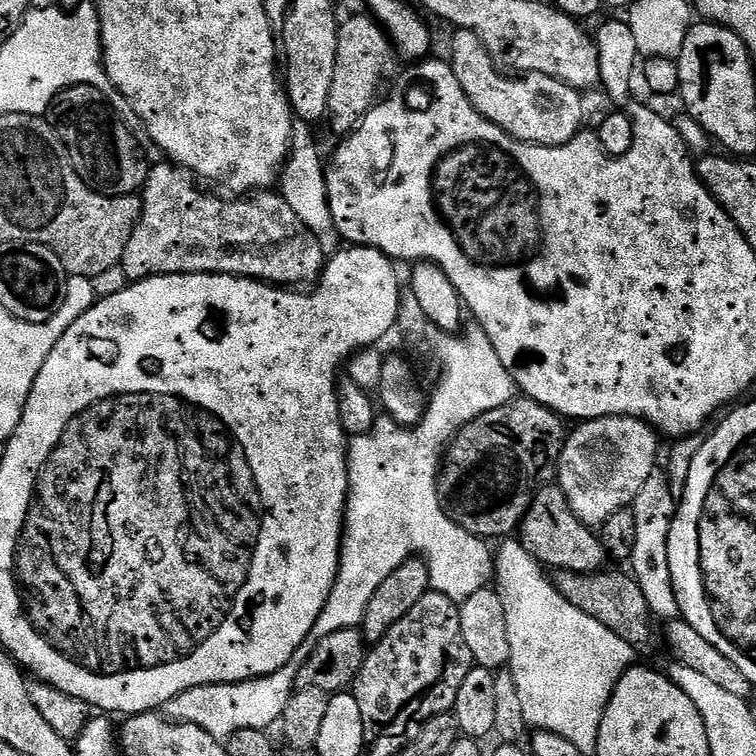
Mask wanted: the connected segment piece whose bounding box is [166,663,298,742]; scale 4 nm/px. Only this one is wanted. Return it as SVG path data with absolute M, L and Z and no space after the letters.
M295 663L282 666L269 676L256 680L243 680L237 684L207 684L178 694L166 705L171 719L182 724L193 724L206 730L217 740L227 741L238 730L247 728L271 729L271 724L281 719L290 702L293 692L298 688L298 668Z

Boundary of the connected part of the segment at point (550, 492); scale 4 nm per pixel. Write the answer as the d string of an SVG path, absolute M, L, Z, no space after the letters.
M555 483L545 484L532 497L530 510L524 515L524 520L518 529L518 539L525 550L533 556L545 569L559 570L561 572L598 572L609 563L610 557L602 546L599 535L589 525L581 522L574 510L570 508L570 502L559 486Z

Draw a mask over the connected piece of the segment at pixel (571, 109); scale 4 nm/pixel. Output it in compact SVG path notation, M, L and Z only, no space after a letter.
M470 30L453 31L450 63L466 96L478 112L514 138L542 146L562 146L585 127L581 93L561 80L537 72L523 78L505 74L492 61L482 38Z

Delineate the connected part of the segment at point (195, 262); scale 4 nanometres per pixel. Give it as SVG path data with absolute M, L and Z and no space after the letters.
M171 162L163 163L164 164L153 163L148 169L148 177L142 189L140 217L134 226L134 230L130 234L130 242L126 242L122 269L124 268L125 274L129 276L127 278L129 281L149 280L155 276L198 274L199 272L209 272L210 274L218 274L219 276L248 276L252 280L262 280L266 284L275 284L277 286L308 286L313 282L319 281L320 274L323 272L326 263L324 248L318 242L316 235L306 226L306 222L302 222L302 218L298 218L298 214L294 214L294 210L290 210L290 205L280 197L279 191L257 190L251 193L247 198L228 198L232 200L223 200L222 197L215 196L212 192L203 192L203 190L200 189L200 187L202 187L201 181L193 176L188 169L181 168L179 164L173 164Z

